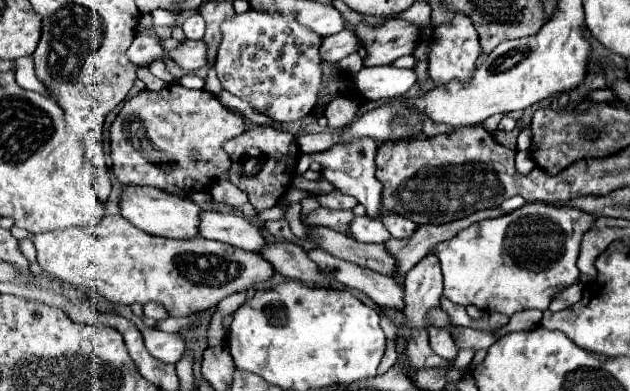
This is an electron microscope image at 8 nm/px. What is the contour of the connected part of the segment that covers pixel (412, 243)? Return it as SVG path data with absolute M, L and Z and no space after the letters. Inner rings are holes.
M491 207L487 211L473 213L465 219L447 223L447 225L419 225L415 235L411 239L391 239L385 243L389 253L399 261L399 273L407 273L411 267L415 267L439 241L449 241L449 237L455 237L459 231L467 229L469 225L483 221L483 219L493 219L503 215L505 211L501 207Z

